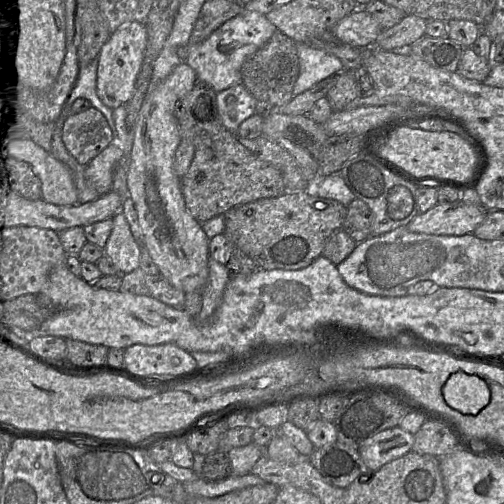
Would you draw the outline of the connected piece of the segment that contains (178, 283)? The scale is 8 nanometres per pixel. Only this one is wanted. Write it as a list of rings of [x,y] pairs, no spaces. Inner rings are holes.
[[[182,61],[147,95],[134,125],[134,142],[127,175],[129,196],[138,214],[144,247],[158,266],[160,274],[184,293],[200,292],[209,276],[210,239],[201,223],[186,209],[181,178],[173,169],[175,153],[182,142],[175,108],[197,82],[196,72]]]

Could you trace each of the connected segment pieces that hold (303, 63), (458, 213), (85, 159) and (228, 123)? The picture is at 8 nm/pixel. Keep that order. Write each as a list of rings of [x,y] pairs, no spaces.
[[[297,43],[296,48],[300,71],[293,87],[293,97],[344,70],[341,60],[324,49],[313,47],[308,43]]]
[[[460,200],[438,203],[427,212],[416,215],[406,227],[413,233],[462,236],[473,234],[487,213],[483,206],[465,204]]]
[[[94,107],[70,115],[62,127],[62,141],[68,152],[86,166],[113,142],[112,129],[104,115]]]
[[[238,84],[217,93],[216,102],[223,125],[236,133],[245,120],[256,114],[258,100],[243,84]]]

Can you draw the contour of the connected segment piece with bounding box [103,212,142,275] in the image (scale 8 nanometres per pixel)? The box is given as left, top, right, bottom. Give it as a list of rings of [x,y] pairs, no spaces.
[[[118,212],[112,219],[113,228],[103,249],[104,255],[112,260],[120,274],[128,274],[140,268],[142,247],[134,239],[122,212]]]

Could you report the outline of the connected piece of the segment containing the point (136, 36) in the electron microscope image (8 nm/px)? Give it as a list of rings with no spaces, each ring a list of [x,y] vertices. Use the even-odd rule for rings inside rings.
[[[132,21],[121,26],[102,47],[98,56],[97,94],[101,101],[115,110],[133,97],[136,81],[140,73],[147,46],[147,29],[145,24]]]

